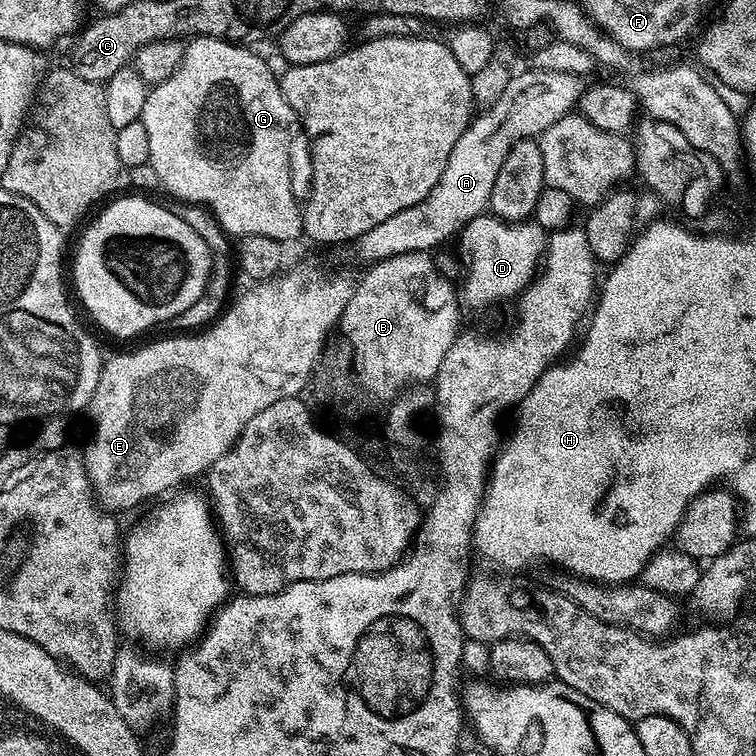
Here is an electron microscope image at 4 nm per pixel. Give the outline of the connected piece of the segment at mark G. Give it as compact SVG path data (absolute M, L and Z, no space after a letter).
M197 36L185 43L184 57L178 70L174 70L174 74L170 74L170 78L166 78L166 82L155 85L148 93L146 106L142 106L142 114L139 119L146 126L146 134L150 141L148 164L156 171L156 176L164 183L166 191L173 192L180 200L189 200L192 204L205 204L216 215L217 222L230 235L236 236L235 238L262 234L266 238L291 242L291 240L301 239L304 231L302 208L299 203L296 205L296 196L292 193L292 124L294 125L294 113L290 102L286 102L280 89L279 79L270 70L267 59L263 55L260 57L258 53L251 52L252 50L251 47L242 44L231 44L209 36Z

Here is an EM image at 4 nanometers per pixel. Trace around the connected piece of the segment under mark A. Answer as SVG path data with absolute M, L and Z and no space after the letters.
M517 71L510 86L502 90L502 98L487 105L481 111L484 113L481 116L479 113L469 123L462 138L454 142L454 150L450 150L450 158L446 162L446 170L442 170L438 178L438 186L434 186L418 206L398 210L398 214L386 218L386 222L374 226L374 230L366 230L366 234L354 241L358 259L371 266L395 255L431 253L432 248L463 232L476 216L485 215L494 190L494 178L498 178L498 170L502 170L502 162L506 154L510 154L510 146L519 140L539 138L546 129L554 126L554 122L558 122L558 118L569 115L579 105L580 95L586 87L585 81L574 73L531 71Z

